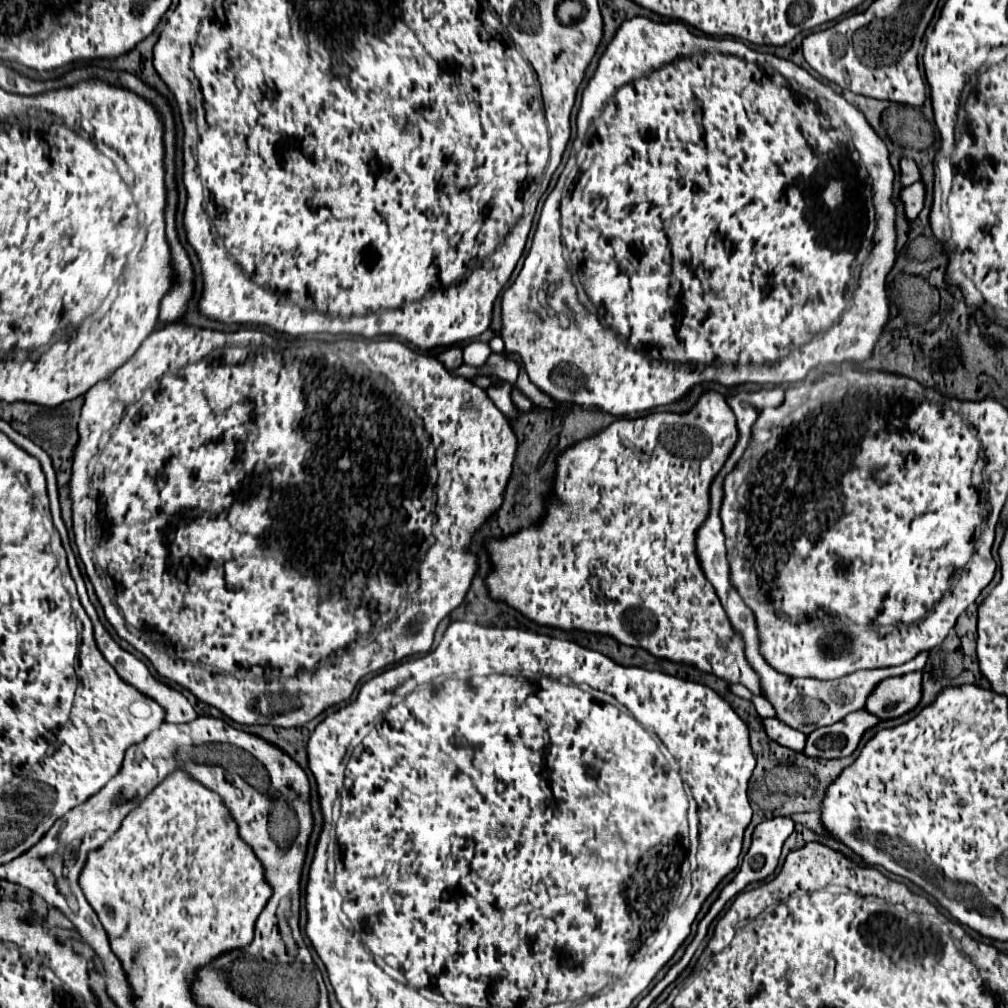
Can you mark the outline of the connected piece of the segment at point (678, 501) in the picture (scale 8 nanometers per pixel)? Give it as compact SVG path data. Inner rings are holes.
M707 391L699 403L685 415L677 413L653 413L641 419L633 421L615 421L611 423L603 433L583 439L577 445L569 447L563 455L557 459L557 483L555 483L555 497L547 505L547 515L543 521L535 527L521 529L519 533L507 537L507 539L489 539L487 549L493 561L495 571L487 577L487 587L493 599L501 599L507 605L521 611L527 619L539 623L539 625L551 625L559 629L583 629L583 631L595 631L615 637L619 643L629 647L643 647L655 657L665 657L671 661L683 661L693 663L697 669L713 673L725 681L737 681L749 687L755 695L759 695L759 675L755 675L755 669L749 667L745 653L743 653L743 639L739 639L739 633L731 629L731 623L727 619L727 613L723 611L719 597L715 595L715 589L703 575L703 569L699 567L699 559L695 555L695 531L703 525L703 519L707 519L707 491L711 487L711 479L723 469L723 463L727 461L727 455L735 449L735 443L739 439L735 415L727 401L715 393Z

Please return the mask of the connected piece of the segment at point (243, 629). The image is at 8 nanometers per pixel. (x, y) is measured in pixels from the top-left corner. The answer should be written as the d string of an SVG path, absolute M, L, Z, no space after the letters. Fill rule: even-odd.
M173 323L173 325L167 325L167 327L163 327L163 329L157 329L157 331L153 331L153 333L151 333L151 335L149 335L149 337L147 337L147 339L145 339L145 341L143 341L143 343L141 343L141 347L139 347L139 349L137 349L137 353L135 353L135 355L133 355L133 357L131 357L131 359L129 359L129 361L125 361L125 363L123 363L123 365L121 365L121 367L119 367L119 369L117 369L117 373L113 373L113 377L111 377L111 379L109 379L109 381L100 381L100 382L99 382L99 383L97 383L97 385L95 385L95 387L93 387L93 389L91 389L91 391L87 391L87 393L85 393L85 399L83 399L83 407L81 407L81 421L79 421L79 425L81 425L81 427L79 427L79 443L77 443L77 445L75 445L75 451L73 451L73 465L71 465L71 481L69 481L69 497L71 497L71 501L73 501L73 529L75 529L75 543L77 543L77 549L79 549L79 557L81 557L81 561L82 561L82 563L83 563L83 564L84 564L84 566L85 566L85 571L86 571L86 575L87 575L87 577L88 577L88 578L89 578L89 581L91 581L91 583L93 583L93 589L95 589L95 595L97 595L97 599L99 599L99 603L101 603L101 607L103 607L103 611L105 611L105 617L107 617L107 621L109 621L109 623L111 623L111 625L113 625L113 629L115 629L115 631L117 631L117 635L119 635L119 637L121 637L121 639L125 639L125 641L127 641L127 643L129 643L129 645L133 645L133 647L135 647L135 649L137 649L137 651L141 651L141 653L143 653L143 655L145 655L145 657L147 657L147 659L149 659L149 661L151 661L151 665L153 665L153 667L155 667L155 671L157 671L157 673L159 673L159 675L161 675L161 677L165 677L165 679L169 679L169 681L173 681L173 683L177 683L177 685L181 685L181 687L185 687L185 689L187 689L187 691L191 691L191 693L193 693L193 695L195 695L195 697L197 697L197 699L199 699L199 701L203 701L203 703L207 703L207 705L211 705L211 707L215 707L215 709L219 709L219 711L221 711L221 713L223 713L223 715L227 715L227 717L229 717L229 719L231 719L231 721L235 721L235 723L241 723L241 725L275 725L275 727L303 727L303 725L305 725L305 723L309 723L309 721L311 721L311 719L315 719L315 717L317 717L317 715L321 715L321 713L323 713L323 711L325 711L325 709L329 709L329 707L331 707L331 705L337 705L337 703L343 703L343 701L349 701L349 697L351 697L351 693L353 693L353 691L355 691L355 687L357 687L357 683L359 683L359 681L361 681L361 677L365 677L365 675L367 675L367 673L375 673L375 671L381 671L381 669L385 669L385 667L389 667L389 665L393 665L393 663L395 663L395 661L401 661L401 659L403 659L403 657L409 657L409 655L417 655L417 653L427 653L427 651L429 651L429 649L431 649L431 643L433 643L433 635L435 635L435 629L437 629L437 625L439 625L439 621L441 621L441 619L445 619L445 617L447 617L447 615L449 615L449 613L451 613L451 611L453 611L453 609L457 609L457 607L459 607L459 605L461 605L461 603L463 603L463 599L465 599L465 595L467 595L467 591L469 591L469 587L471 587L471 581L473 581L473 577L475 577L475 573L477 573L477 555L475 555L475 553L469 553L469 547L471 547L471 541L473 541L473 535L475 535L475 533L477 533L477 531L479 531L479 527L481 527L481 525L483 525L483 523L485 523L485 521L487 521L487 519L489 519L489 517L491 517L491 515L493 515L493 513L497 513L497 511L499 511L499 507L501 507L501 503L503 503L503 495L505 495L505 487L507 487L507 481L509 481L509 477L511 477L511 469L513 469L513 461L515 461L515 451L517 451L517 439L515 439L515 431L511 431L511 423L509 423L509 419L507 419L507 417L505 417L505 415L503 415L503 413L501 413L501 411L499 411L499 409L497 409L497 407L495 407L495 405L493 405L493 401L491 401L491 399L489 399L489 401L487 401L487 393L485 393L485 389L481 389L481 387L477 387L477 385L475 385L475 383L471 383L471 381L469 381L469 379L465 379L465 377L457 377L457 375L451 375L451 373L449 373L449 371L447 371L447 369L445 369L445 367L443 367L443 363L441 363L441 361L437 361L437 359L433 359L433 357L429 357L429 355L421 355L421 353L415 353L415 351L411 351L411 349L409 349L409 347L407 347L407 345L403 345L403 343L399 343L399 341L395 341L395 339L387 339L387 341L366 341L366 342L362 342L362 343L358 343L358 346L357 346L357 345L356 345L356 346L354 346L354 345L353 345L353 342L351 342L351 339L341 339L341 341L335 341L335 343L327 343L327 341L311 341L311 343L303 343L303 347L291 347L291 349L289 349L289 353L285 353L285 357L283 357L283 359L285 359L285 361L287 361L287 363L289 363L289 365L279 365L279 339L277 339L277 337L273 337L273 335L269 335L269 333L263 333L263 331L249 331L249 329L239 329L239 331L235 331L235 333L233 333L233 331L231 331L231 333L225 333L225 331L215 331L215 329L201 329L201 327L193 327L193 325L179 325L179 323ZM419 417L421 417L421 419L423 419L423 423L425 423L425 429L427 429L427 433L429 433L429 435L431 435L431 437L433 437L433 445L435 445L435 449L437 449L437 455L435 455L435 453L433 453L433 451L431 451L431 453L429 453L429 447L431 447L431 439L425 439L425 433L423 433L423 431L421 431L421 429L419 429ZM111 419L119 419L119 427L113 427L113 431L111 431ZM417 579L419 579L419 589L417 589L417 591L415 591L415 593L409 593L409 585L411 585L411 583L415 583L415 581L417 581ZM407 593L409 593L409 599L407 599L407 605L405 605L405 609L403 609L403 611L401 611L401 613L397 613L397 611L399 611L399 607L401 607L401 603L403 603L403 601L405 601L405 597L407 597ZM357 651L359 651L359 653L361 653L361 657L345 657L345 655L347 655L347 653L349 653L349 655L355 655L355 653L357 653ZM269 661L271 661L271 673L263 673L263 665L265 665L265 669L269 669L269 667L267 667L267 663L269 663Z

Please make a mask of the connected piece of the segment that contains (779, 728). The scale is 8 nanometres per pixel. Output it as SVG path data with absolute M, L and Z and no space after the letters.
M773 717L773 719L763 719L763 725L765 725L767 735L769 735L773 741L777 741L779 745L789 747L789 749L793 749L793 751L803 751L805 739L807 739L803 733L787 727L787 723L783 723L783 721L777 719L777 717Z

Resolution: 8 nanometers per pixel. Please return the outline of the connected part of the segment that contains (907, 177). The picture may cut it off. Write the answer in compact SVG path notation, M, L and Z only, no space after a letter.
M901 159L901 183L907 187L907 185L913 185L921 179L921 173L919 173L919 167L913 159Z

